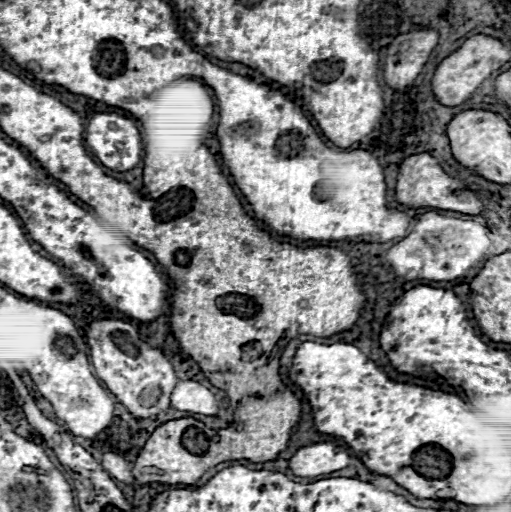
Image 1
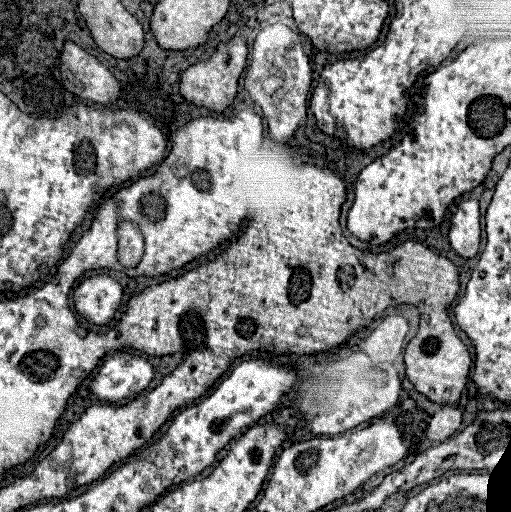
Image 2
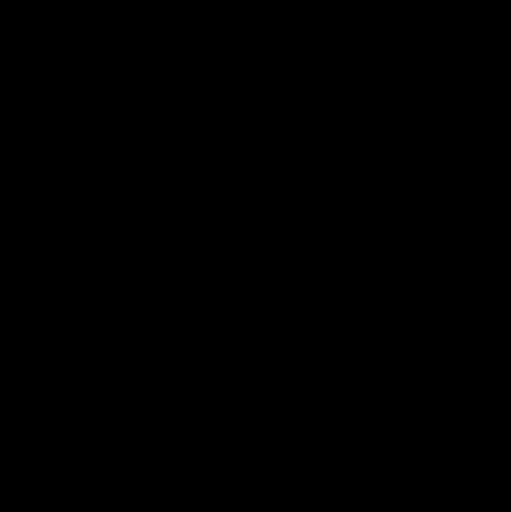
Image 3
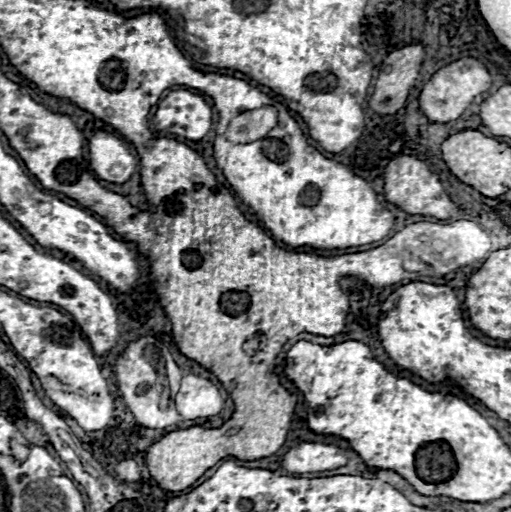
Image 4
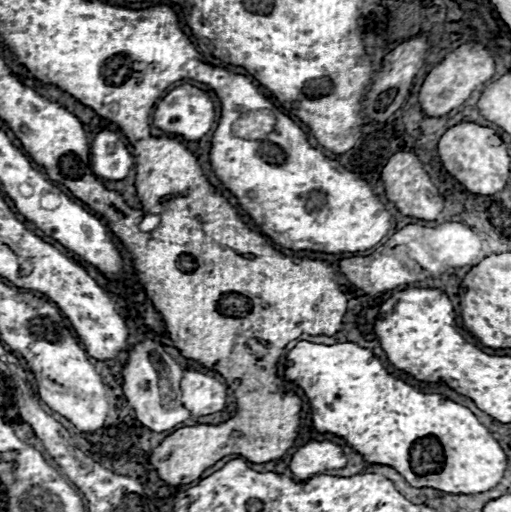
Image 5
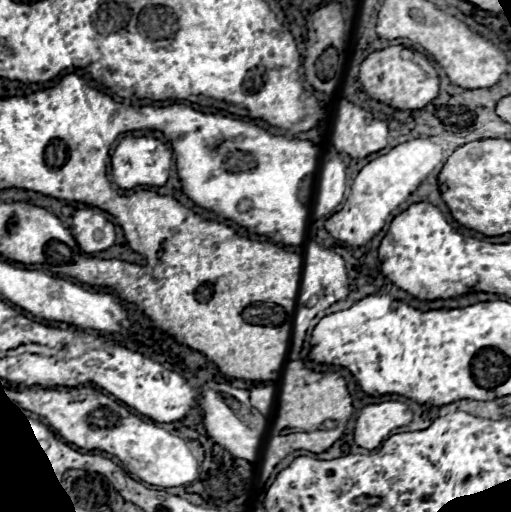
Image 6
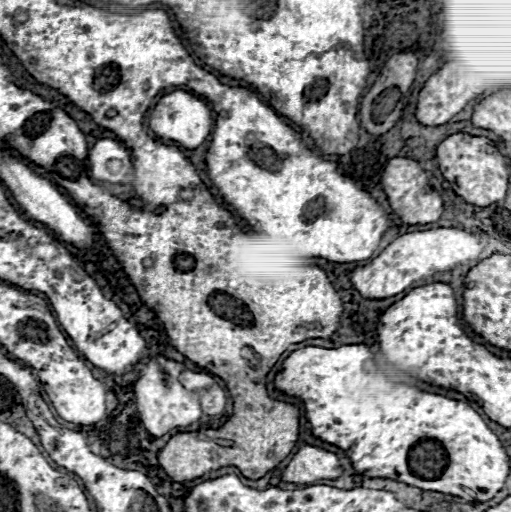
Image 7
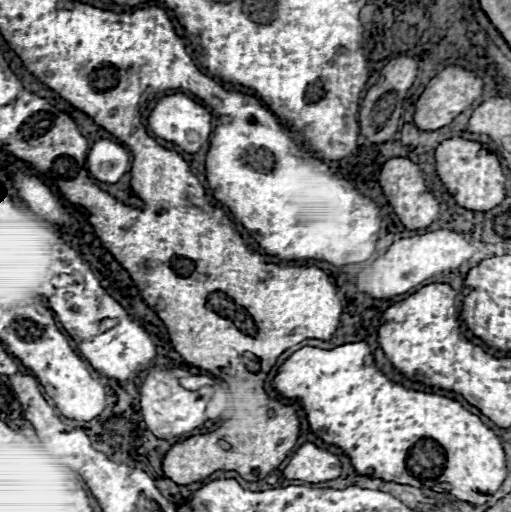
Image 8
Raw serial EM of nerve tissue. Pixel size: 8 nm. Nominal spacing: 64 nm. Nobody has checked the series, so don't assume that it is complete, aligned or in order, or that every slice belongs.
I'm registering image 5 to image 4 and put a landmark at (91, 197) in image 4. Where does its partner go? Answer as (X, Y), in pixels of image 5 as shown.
(93, 192)

